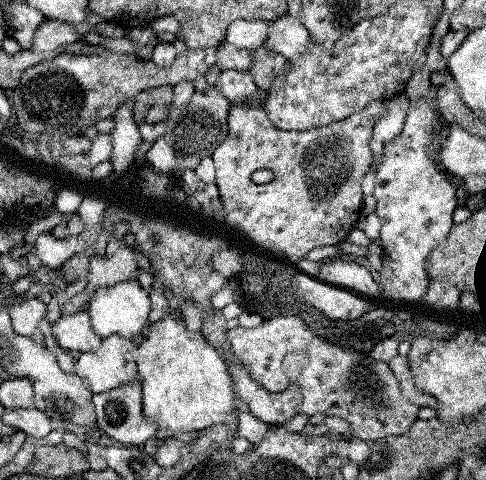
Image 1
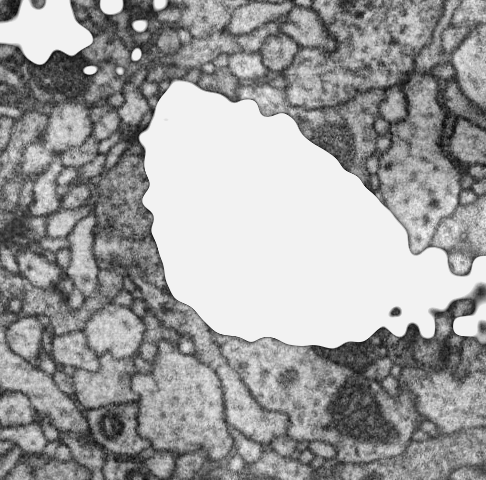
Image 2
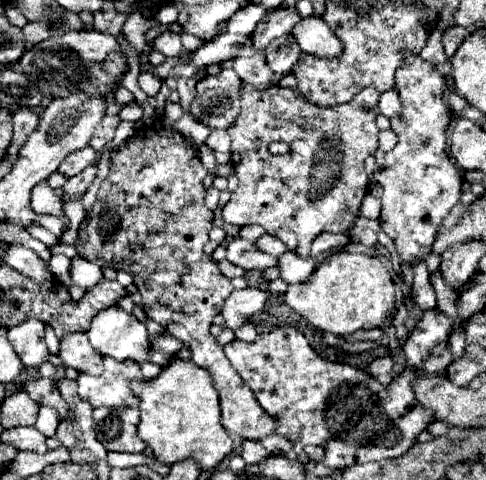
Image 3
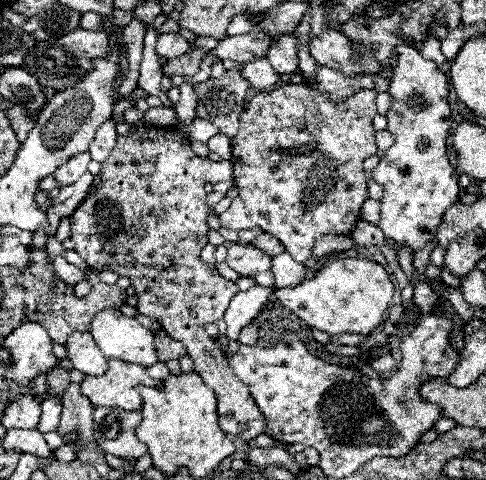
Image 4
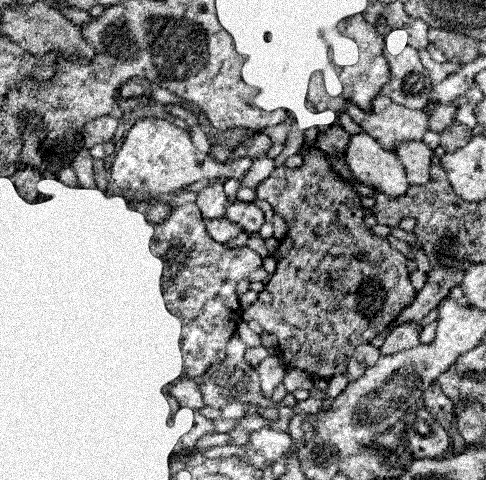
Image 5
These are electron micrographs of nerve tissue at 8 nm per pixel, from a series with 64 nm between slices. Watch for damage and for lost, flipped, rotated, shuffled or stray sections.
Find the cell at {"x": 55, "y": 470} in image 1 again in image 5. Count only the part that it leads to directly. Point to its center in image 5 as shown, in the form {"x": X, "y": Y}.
{"x": 462, "y": 49}

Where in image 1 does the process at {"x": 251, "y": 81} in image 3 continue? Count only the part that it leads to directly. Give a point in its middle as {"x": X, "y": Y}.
{"x": 236, "y": 85}

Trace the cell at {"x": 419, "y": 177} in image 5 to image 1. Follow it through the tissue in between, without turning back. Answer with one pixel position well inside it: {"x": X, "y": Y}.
{"x": 74, "y": 331}

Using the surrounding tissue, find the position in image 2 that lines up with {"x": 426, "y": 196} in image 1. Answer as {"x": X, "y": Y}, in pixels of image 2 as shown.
{"x": 432, "y": 179}

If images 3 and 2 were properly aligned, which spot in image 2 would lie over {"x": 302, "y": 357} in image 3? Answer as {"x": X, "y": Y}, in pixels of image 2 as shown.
{"x": 302, "y": 357}

